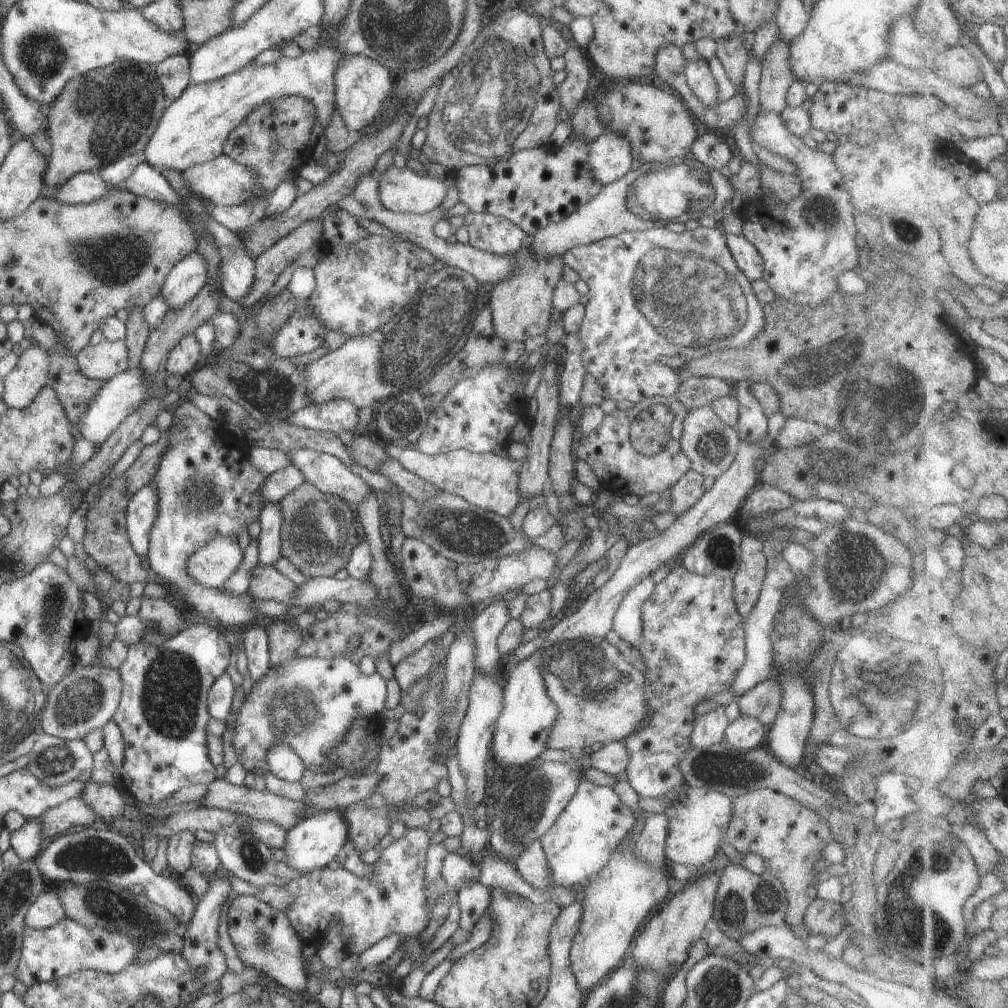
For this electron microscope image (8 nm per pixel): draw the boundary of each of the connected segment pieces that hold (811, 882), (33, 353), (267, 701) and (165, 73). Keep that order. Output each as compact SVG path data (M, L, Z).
M758 789L732 798L732 816L721 843L730 844L737 853L752 853L765 860L766 873L770 873L771 876L778 879L785 890L788 904L784 925L796 927L802 923L807 906L816 897L815 886L819 882L813 878L817 871L812 869L812 864L821 859L819 855L821 848L832 841L828 823L817 813L811 812L783 794L768 789Z
M30 346L19 355L15 367L2 378L3 393L1 400L9 409L23 409L29 407L37 392L45 386L48 359L46 352L41 346Z
M296 656L278 668L270 668L262 678L253 683L245 697L235 720L231 723L234 730L232 744L238 757L237 762L245 770L251 770L262 778L269 771L263 762L265 752L272 745L286 743L299 756L305 769L313 773L333 770L326 760L326 753L342 740L342 735L356 717L382 714L386 696L385 678L381 678L376 671L369 676L361 674L357 663L345 657L331 657L326 660L324 657Z
M187 53L172 55L154 66L154 76L162 94L172 102L191 84L188 76L188 56Z

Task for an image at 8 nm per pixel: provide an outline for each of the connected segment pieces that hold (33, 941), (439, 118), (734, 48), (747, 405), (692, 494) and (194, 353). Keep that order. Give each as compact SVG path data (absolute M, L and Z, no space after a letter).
M63 918L54 926L45 929L24 927L22 931L20 958L13 972L15 980L29 988L33 984L56 980L70 973L92 969L101 973L114 974L133 963L141 944L115 931L101 927L88 929L70 919Z
M521 5L500 12L491 20L484 20L481 31L460 59L460 62L440 80L439 90L431 112L427 114L425 142L420 148L431 163L455 170L466 165L489 165L497 160L508 160L522 149L541 147L557 125L560 99L551 78L548 59L542 46L543 23L539 16Z
M741 36L726 37L716 41L714 56L719 59L725 76L737 92L740 92L748 59L747 50L741 44Z
M737 382L732 393L738 401L738 420L735 430L738 437L756 443L766 434L766 420L760 405L751 397L748 386L751 383Z
M688 469L670 489L670 499L673 504L667 506L665 510L676 515L687 511L704 492L701 488L702 480L703 477Z
M193 333L183 335L169 352L165 364L168 375L180 379L182 375L191 372L200 358L199 348Z

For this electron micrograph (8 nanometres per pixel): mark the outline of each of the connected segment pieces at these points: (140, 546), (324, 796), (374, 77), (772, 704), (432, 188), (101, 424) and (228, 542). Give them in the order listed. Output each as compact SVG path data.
M153 481L145 484L128 500L124 514L126 530L133 551L143 556L148 552L150 529L157 517L158 491Z
M367 774L351 778L349 776L337 780L332 785L325 786L324 790L315 788L306 792L301 799L307 808L307 816L310 812L319 812L319 810L329 810L333 808L347 807L352 803L365 801L378 786L379 776Z
M356 55L346 56L346 60L338 65L333 81L336 114L342 119L344 128L350 134L361 134L374 122L393 86L391 75L384 67L369 58Z
M764 679L737 698L736 702L741 716L755 718L761 725L768 727L779 711L781 698L779 682Z
M391 165L387 166L382 172L376 172L373 169L369 174L376 181L378 202L381 204L381 207L399 214L431 211L439 206L449 190L443 180L420 175L406 166L395 168L395 166Z
M138 368L127 369L116 376L113 376L93 394L89 403L86 404L82 413L74 422L74 428L80 435L79 438L95 445L106 441L107 436L125 419L126 415L133 413L144 399L148 399L150 391L144 382L141 370Z
M214 535L186 561L186 574L202 586L221 587L243 559L237 537Z

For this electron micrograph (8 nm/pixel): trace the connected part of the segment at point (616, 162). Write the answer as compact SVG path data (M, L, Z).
M608 131L588 146L588 170L601 186L622 178L630 170L632 159L628 143Z

